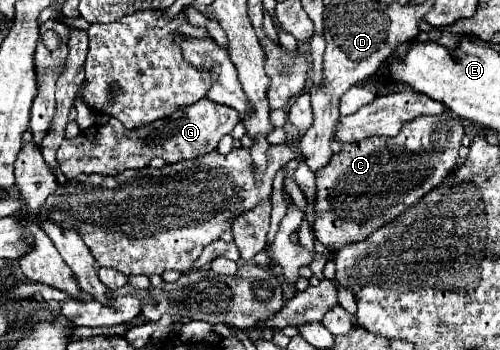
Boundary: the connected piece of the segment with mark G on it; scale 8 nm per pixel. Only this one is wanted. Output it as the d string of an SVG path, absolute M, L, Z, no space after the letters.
M207 97L199 103L193 103L191 107L183 107L183 111L175 111L171 119L157 119L155 123L137 127L135 131L127 131L119 119L111 117L109 123L87 127L87 131L81 131L75 139L63 139L57 151L57 161L65 177L73 179L81 173L119 175L125 169L141 169L147 167L153 157L161 157L167 163L195 159L213 151L219 139L225 133L231 133L239 121L239 113L233 107L215 103Z

